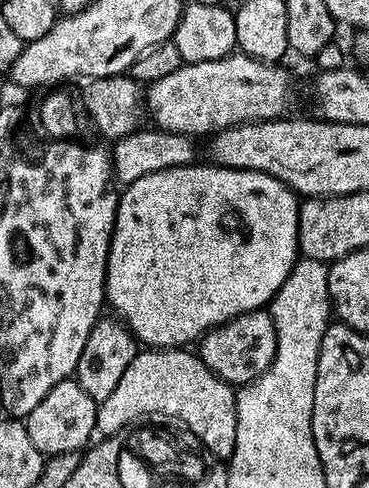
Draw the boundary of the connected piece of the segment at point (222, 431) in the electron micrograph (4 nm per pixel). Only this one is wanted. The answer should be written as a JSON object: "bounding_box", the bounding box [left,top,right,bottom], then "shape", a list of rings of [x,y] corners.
{"bounding_box":[94,347,236,461],"shape":[[[164,347],[139,350],[137,357],[124,369],[124,377],[107,399],[97,404],[98,416],[94,427],[102,437],[114,437],[129,423],[145,415],[167,415],[183,423],[204,446],[213,458],[228,461],[236,449],[236,401],[235,388],[213,375],[205,362],[198,359],[190,349]]]}

